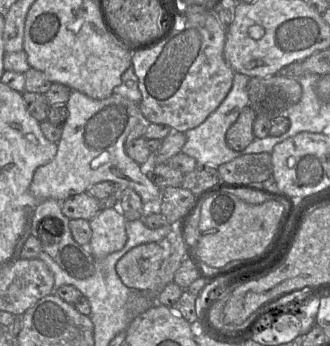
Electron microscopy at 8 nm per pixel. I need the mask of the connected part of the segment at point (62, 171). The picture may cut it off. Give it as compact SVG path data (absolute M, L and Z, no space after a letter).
M72 90L66 103L68 118L62 127L62 136L56 156L49 163L38 167L30 185L31 194L39 201L55 199L64 201L76 194L85 193L93 185L112 181L130 187L141 197L145 215L160 213L161 189L142 165L125 152L125 142L136 125L146 120L139 104L117 94L102 100Z

